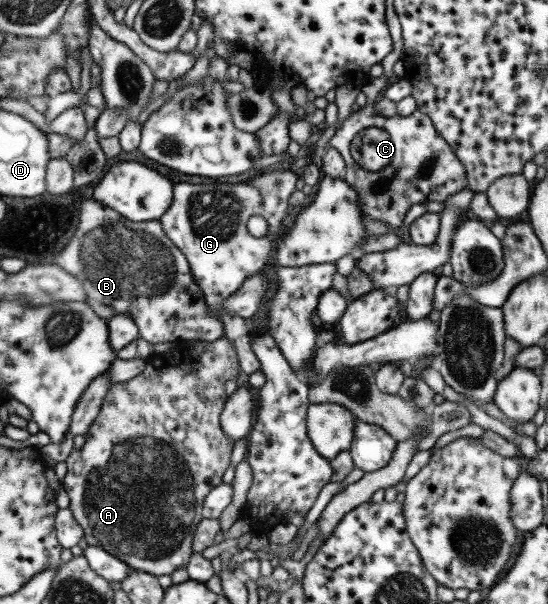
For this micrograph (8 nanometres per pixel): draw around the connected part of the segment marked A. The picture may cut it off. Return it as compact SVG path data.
M221 337L213 342L199 341L193 346L175 341L173 347L163 353L154 353L145 359L145 369L135 377L122 382L115 382L111 387L107 387L105 397L95 419L92 421L87 431L84 433L84 443L77 450L72 450L64 461L66 473L61 482L61 487L66 491L71 510L71 515L81 526L82 537L88 545L96 545L100 549L107 551L119 561L126 563L133 570L143 571L153 576L170 575L175 569L184 568L192 555L192 535L196 525L201 521L201 508L203 498L210 489L213 489L221 482L221 475L229 465L231 457L231 447L233 438L229 438L219 424L219 415L223 409L223 404L227 396L223 391L224 383L228 379L239 381L242 378L237 355L231 343Z

